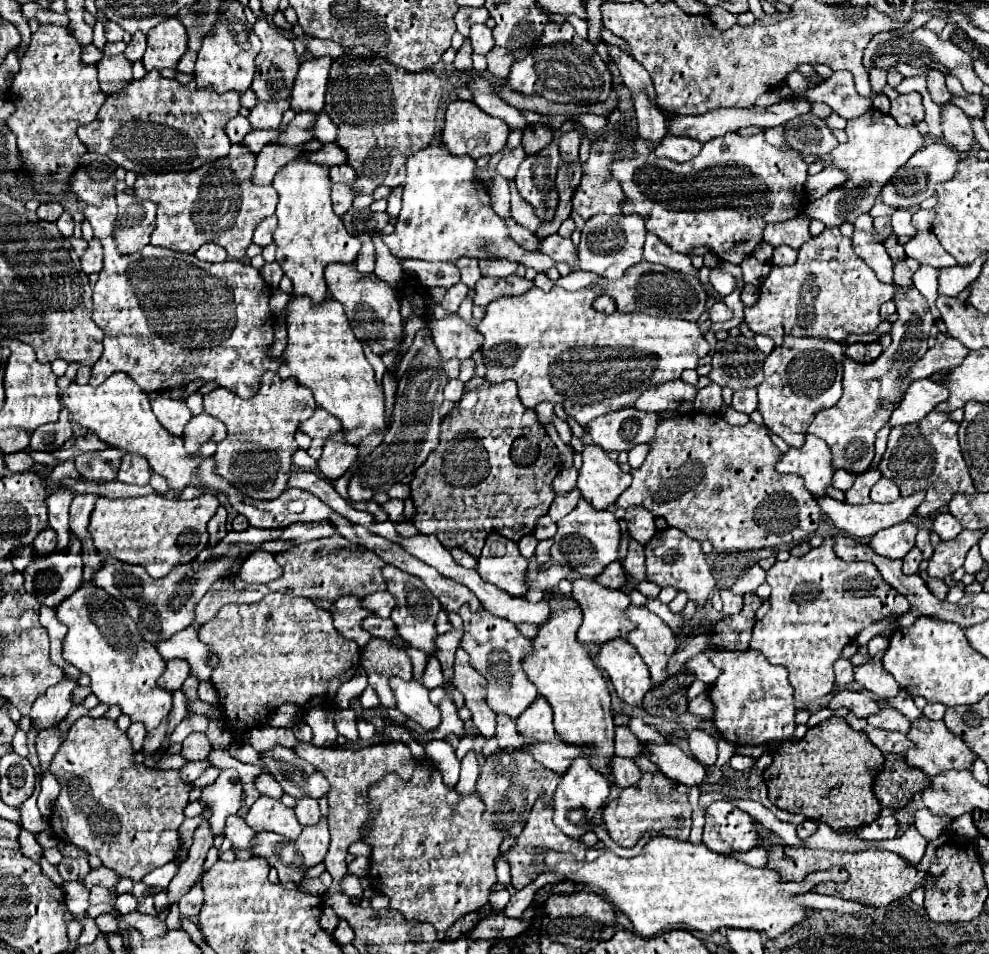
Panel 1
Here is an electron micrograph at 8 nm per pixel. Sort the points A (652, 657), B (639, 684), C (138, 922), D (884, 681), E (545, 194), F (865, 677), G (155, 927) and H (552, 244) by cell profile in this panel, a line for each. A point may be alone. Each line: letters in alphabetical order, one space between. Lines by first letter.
A
B
C G
D F
E
H

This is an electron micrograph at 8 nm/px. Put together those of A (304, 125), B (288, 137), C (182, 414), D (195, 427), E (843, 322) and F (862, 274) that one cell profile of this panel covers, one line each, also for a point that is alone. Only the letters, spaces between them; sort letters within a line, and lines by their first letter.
A B
C
D
E F

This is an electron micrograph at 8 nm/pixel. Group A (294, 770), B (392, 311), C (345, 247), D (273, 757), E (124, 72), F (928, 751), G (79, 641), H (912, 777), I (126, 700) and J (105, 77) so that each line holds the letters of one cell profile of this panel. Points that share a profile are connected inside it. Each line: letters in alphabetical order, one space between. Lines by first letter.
A D
B
C
E J
F
G I
H

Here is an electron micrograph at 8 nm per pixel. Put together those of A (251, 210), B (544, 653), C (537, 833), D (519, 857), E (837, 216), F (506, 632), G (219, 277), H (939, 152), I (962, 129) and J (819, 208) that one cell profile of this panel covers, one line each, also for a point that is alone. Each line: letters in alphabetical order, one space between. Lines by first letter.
A
B
C D
E J
F
G
H
I

